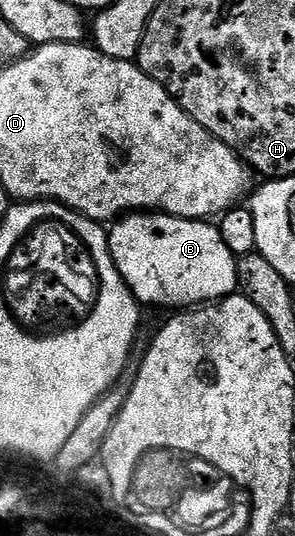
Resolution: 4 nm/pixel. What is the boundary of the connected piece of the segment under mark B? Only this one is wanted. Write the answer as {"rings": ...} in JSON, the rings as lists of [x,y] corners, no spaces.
{"rings":[[[136,210],[131,214],[125,214],[111,225],[108,232],[108,249],[114,258],[114,266],[118,270],[118,274],[126,282],[126,286],[131,290],[132,295],[136,297],[141,305],[153,304],[156,308],[176,308],[172,310],[188,310],[193,306],[203,306],[218,300],[223,300],[225,296],[231,296],[237,291],[236,282],[236,266],[237,257],[226,246],[226,242],[222,242],[222,234],[219,227],[213,226],[211,223],[202,220],[187,220],[181,216],[169,216],[167,212],[158,212],[155,210]]]}

